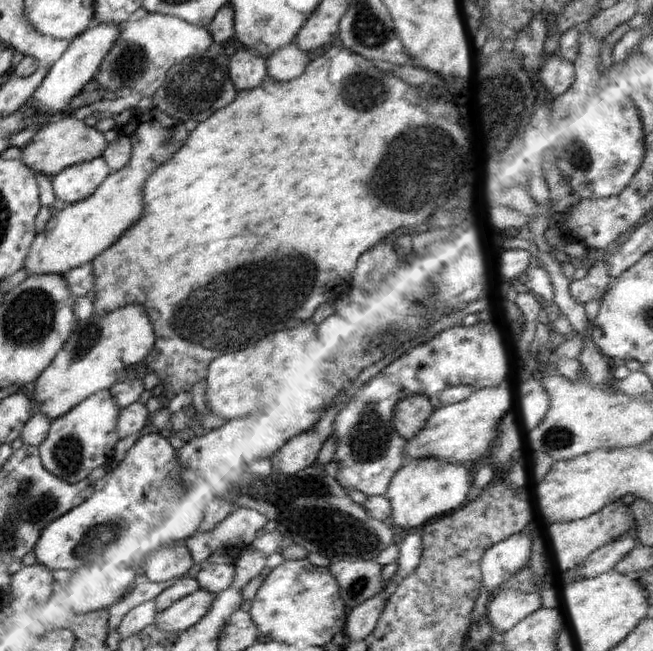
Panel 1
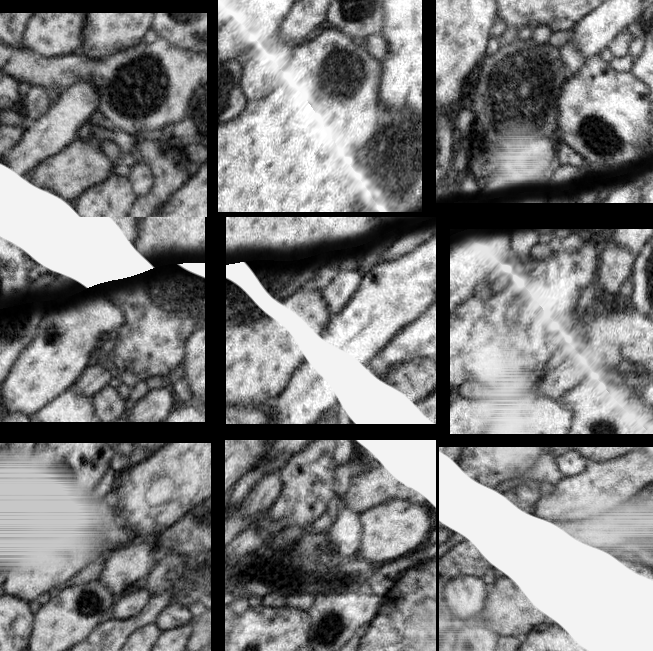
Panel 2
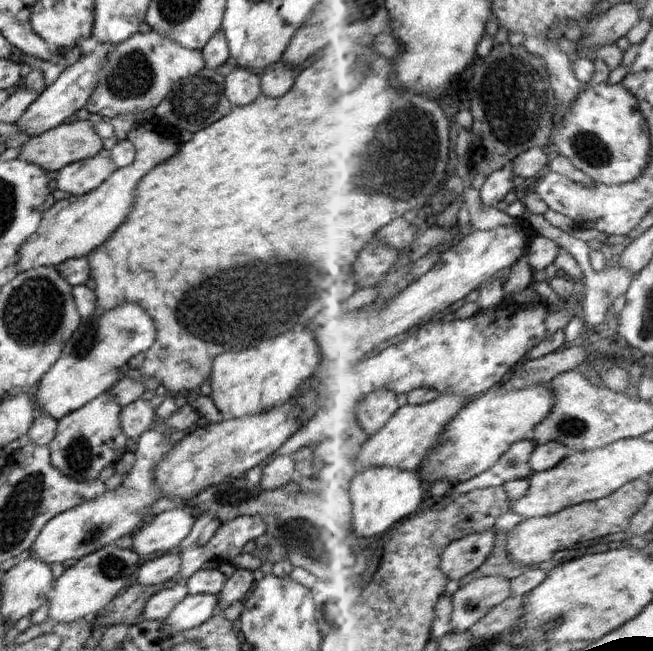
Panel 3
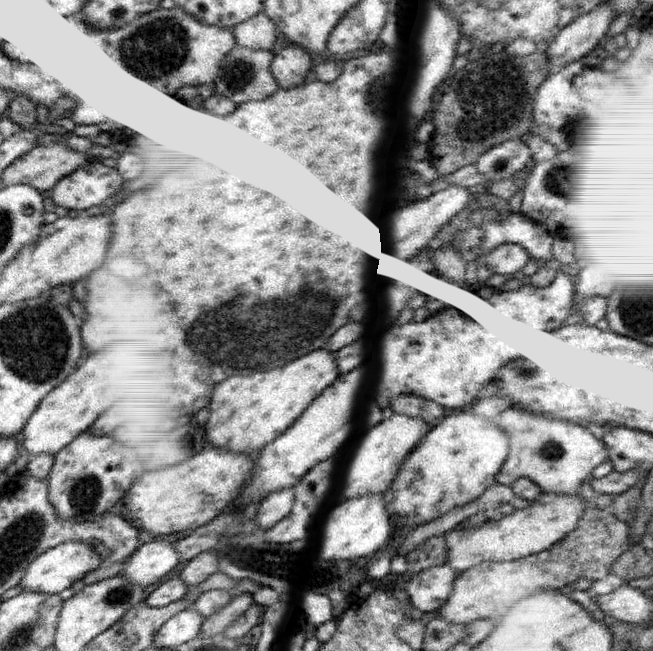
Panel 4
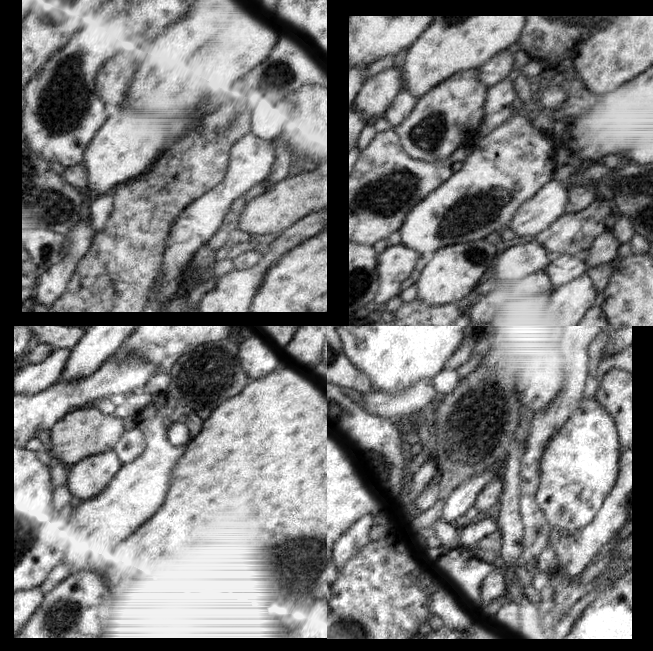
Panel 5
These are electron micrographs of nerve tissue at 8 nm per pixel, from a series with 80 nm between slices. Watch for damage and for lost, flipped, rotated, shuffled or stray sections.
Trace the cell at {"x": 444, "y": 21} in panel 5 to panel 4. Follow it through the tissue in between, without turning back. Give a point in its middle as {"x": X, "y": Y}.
{"x": 74, "y": 409}

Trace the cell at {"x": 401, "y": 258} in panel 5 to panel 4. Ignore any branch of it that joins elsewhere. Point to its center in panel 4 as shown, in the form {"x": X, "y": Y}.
{"x": 24, "y": 625}

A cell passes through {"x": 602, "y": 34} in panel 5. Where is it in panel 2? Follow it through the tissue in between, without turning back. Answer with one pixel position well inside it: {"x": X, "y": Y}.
{"x": 251, "y": 366}

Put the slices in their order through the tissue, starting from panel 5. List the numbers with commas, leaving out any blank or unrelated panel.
5, 1, 3, 2, 4

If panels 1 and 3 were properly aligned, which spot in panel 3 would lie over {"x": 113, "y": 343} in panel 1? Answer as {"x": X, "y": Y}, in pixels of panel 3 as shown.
{"x": 119, "y": 333}

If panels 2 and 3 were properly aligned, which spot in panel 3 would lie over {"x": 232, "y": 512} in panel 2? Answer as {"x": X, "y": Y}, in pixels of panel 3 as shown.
{"x": 242, "y": 495}

